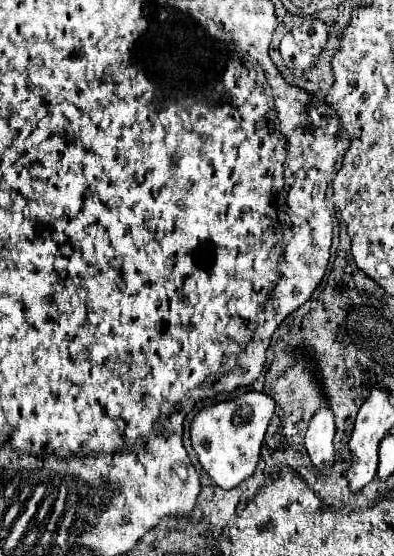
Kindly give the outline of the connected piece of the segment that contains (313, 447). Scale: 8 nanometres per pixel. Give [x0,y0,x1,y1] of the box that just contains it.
[304,407,334,469]

